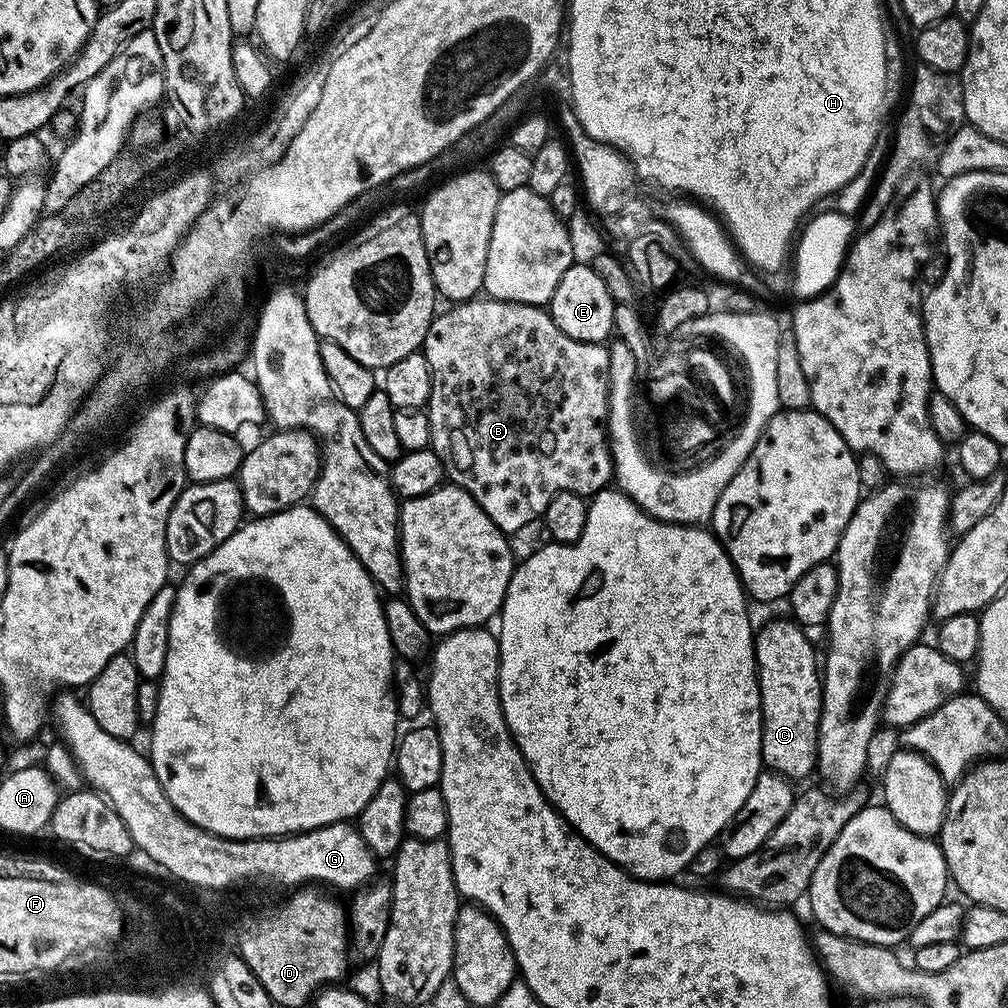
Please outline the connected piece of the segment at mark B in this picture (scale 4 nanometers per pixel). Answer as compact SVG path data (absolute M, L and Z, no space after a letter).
M473 298L451 305L449 312L441 311L432 317L432 325L422 345L426 362L432 371L432 393L428 399L426 415L428 415L428 440L431 450L438 454L444 467L445 477L455 487L466 490L482 506L482 510L505 534L520 532L527 524L541 519L546 506L550 506L550 498L559 492L573 492L585 498L609 487L614 480L612 467L612 450L608 442L608 371L610 358L608 348L603 343L591 344L570 338L554 322L551 311L535 304L519 304L509 300L491 298Z

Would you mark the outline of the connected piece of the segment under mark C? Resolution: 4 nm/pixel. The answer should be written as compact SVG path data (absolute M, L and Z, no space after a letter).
M795 619L772 620L759 625L754 636L756 681L760 687L762 746L760 758L767 771L793 782L816 772L816 747L820 741L820 715L824 709L822 664L805 629Z

